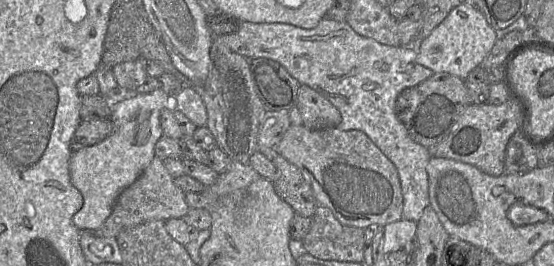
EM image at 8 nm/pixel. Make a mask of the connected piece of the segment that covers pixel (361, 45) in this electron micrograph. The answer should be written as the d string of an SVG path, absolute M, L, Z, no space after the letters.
M326 17L321 19L318 25L312 29L304 29L285 23L253 23L249 21L242 21L239 23L239 27L236 33L242 39L242 41L245 43L245 45L252 54L251 57L247 58L248 61L250 58L268 58L278 62L301 85L307 85L311 87L312 89L320 93L323 97L325 97L327 100L329 100L340 111L342 120L340 124L336 127L337 129L340 129L342 131L361 130L371 139L371 141L382 151L382 153L394 164L398 171L403 196L402 219L418 222L423 214L424 209L430 205L427 164L431 158L431 155L426 147L417 144L410 138L406 127L398 120L395 112L397 98L403 90L420 84L421 82L427 80L434 74L432 70L417 63L417 50L415 46L395 47L381 44L372 38L364 37L357 34L346 21L335 21Z

